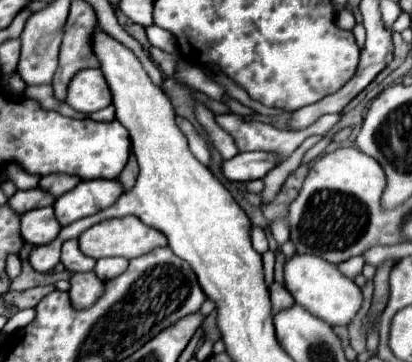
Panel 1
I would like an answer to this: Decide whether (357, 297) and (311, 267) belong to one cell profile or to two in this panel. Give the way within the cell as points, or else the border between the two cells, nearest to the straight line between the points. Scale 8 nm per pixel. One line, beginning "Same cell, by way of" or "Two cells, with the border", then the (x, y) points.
Same cell, by way of (332, 284)

